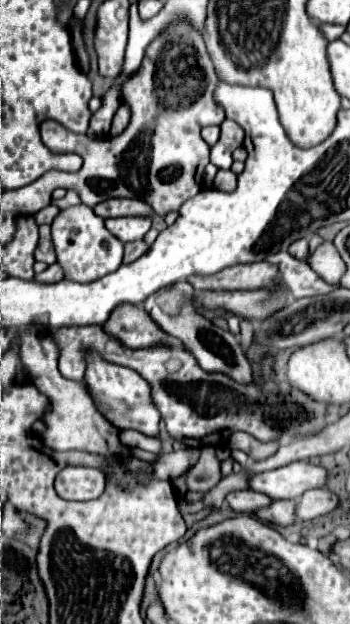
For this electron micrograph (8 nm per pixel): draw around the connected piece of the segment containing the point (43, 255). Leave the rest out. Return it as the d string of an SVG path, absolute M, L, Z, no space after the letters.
M40 225L40 243L36 247L34 257L36 257L36 261L44 261L48 265L56 263L54 247L52 247L52 241L50 241L50 225Z

